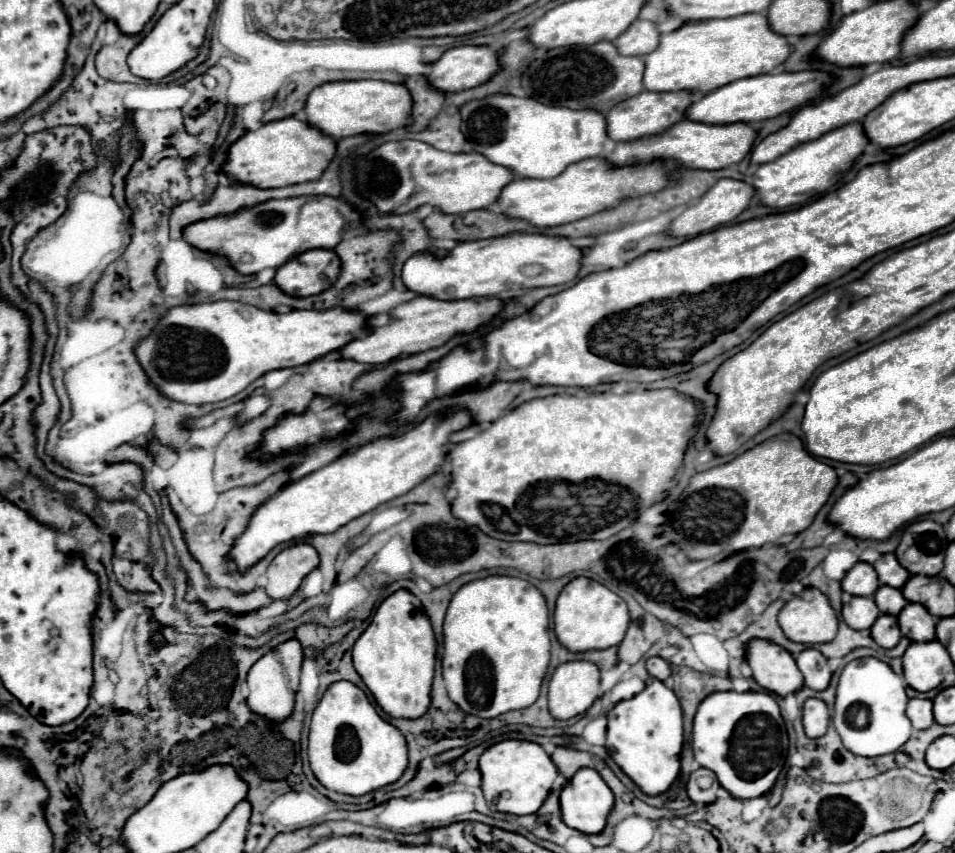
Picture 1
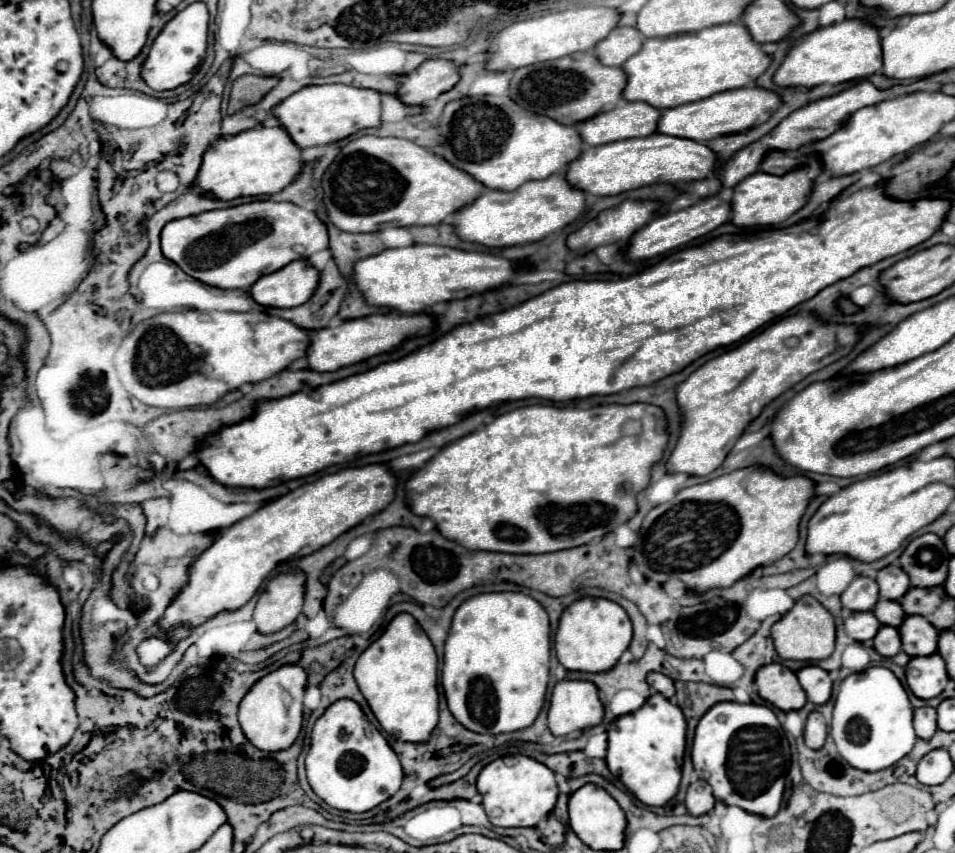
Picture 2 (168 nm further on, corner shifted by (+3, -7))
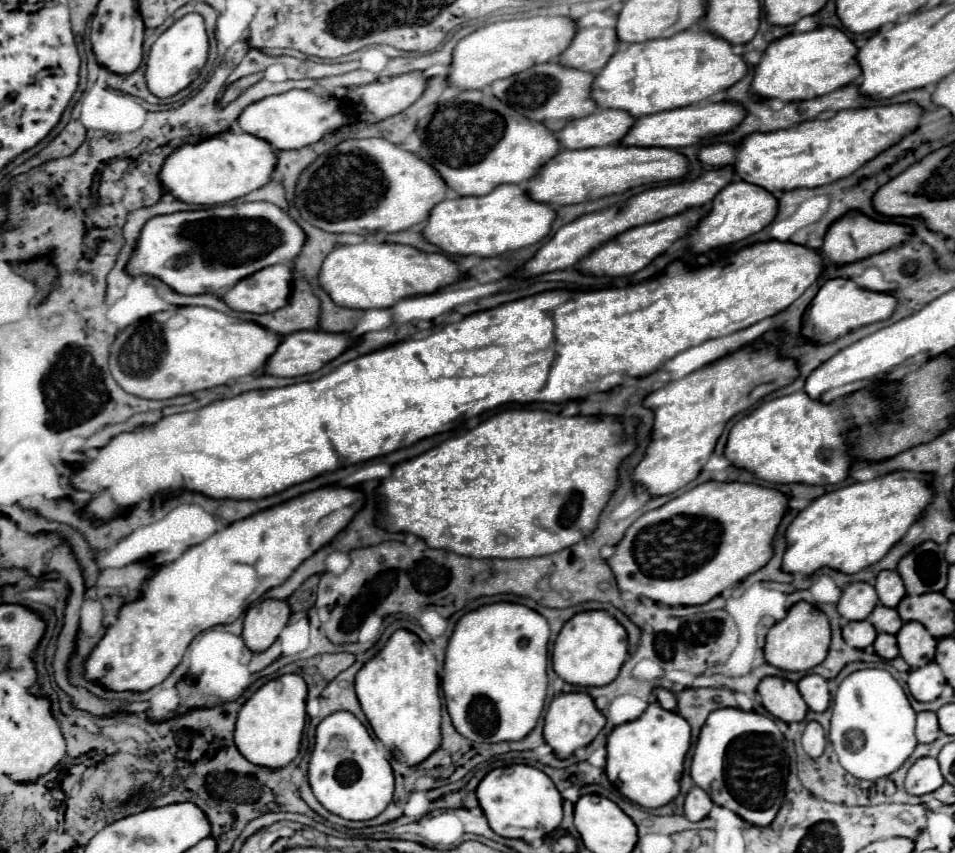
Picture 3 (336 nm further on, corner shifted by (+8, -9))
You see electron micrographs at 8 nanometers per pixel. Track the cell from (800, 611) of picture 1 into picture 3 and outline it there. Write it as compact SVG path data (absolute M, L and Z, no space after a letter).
M797 602L787 612L787 616L769 630L765 642L765 660L771 666L777 666L779 670L805 672L825 660L829 652L829 640L831 640L831 630L827 616L809 602Z

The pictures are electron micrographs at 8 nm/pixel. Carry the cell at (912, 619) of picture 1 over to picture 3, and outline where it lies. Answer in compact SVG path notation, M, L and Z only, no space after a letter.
M905 622L897 632L897 644L901 650L901 658L911 668L921 668L935 658L937 640L919 622Z

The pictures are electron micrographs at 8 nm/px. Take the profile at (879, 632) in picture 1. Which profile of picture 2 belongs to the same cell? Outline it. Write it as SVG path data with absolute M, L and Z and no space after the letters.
M882 626L872 642L874 642L874 650L886 658L896 656L900 652L900 634L896 628Z

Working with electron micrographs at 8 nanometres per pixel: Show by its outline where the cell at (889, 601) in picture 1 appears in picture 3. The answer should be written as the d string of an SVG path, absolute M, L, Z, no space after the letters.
M881 604L875 606L873 614L869 614L867 620L873 622L873 626L875 626L877 632L887 632L887 634L897 634L901 630L901 626L903 626L897 610L881 606Z

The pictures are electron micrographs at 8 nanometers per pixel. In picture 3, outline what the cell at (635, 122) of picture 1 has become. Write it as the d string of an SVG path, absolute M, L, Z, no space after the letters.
M595 110L585 118L575 118L563 130L555 132L559 144L567 150L617 144L633 126L635 118L625 110Z

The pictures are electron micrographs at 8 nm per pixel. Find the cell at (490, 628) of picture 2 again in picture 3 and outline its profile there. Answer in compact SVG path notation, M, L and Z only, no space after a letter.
M497 602L465 614L449 640L443 694L455 730L471 742L523 740L537 724L547 694L549 624L523 604Z

